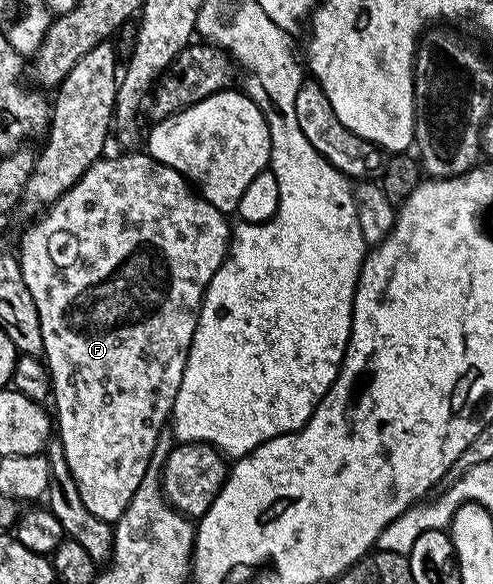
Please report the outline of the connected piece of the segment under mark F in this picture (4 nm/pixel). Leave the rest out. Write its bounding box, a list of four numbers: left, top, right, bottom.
[19,150,231,522]

